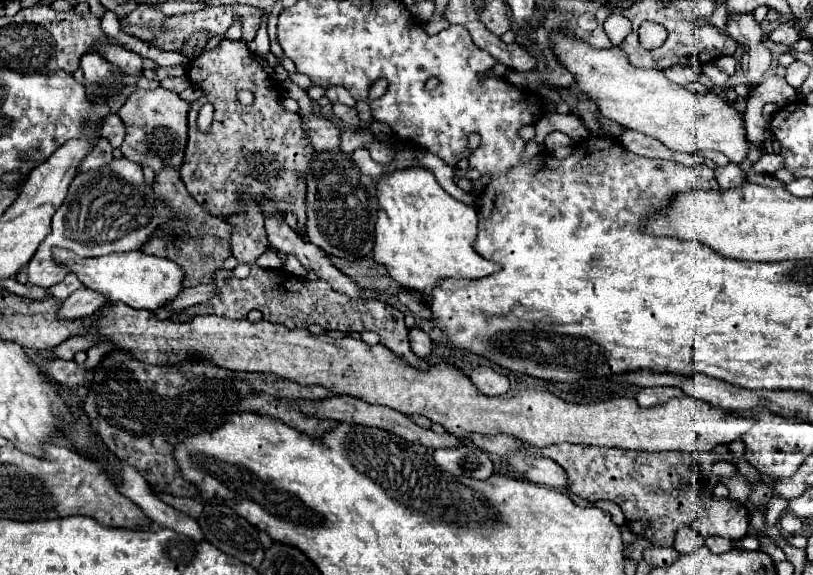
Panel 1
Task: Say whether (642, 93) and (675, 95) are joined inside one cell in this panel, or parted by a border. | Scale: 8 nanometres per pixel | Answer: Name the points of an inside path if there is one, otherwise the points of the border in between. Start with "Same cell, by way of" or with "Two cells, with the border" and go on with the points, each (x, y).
Same cell, by way of (644, 94)

